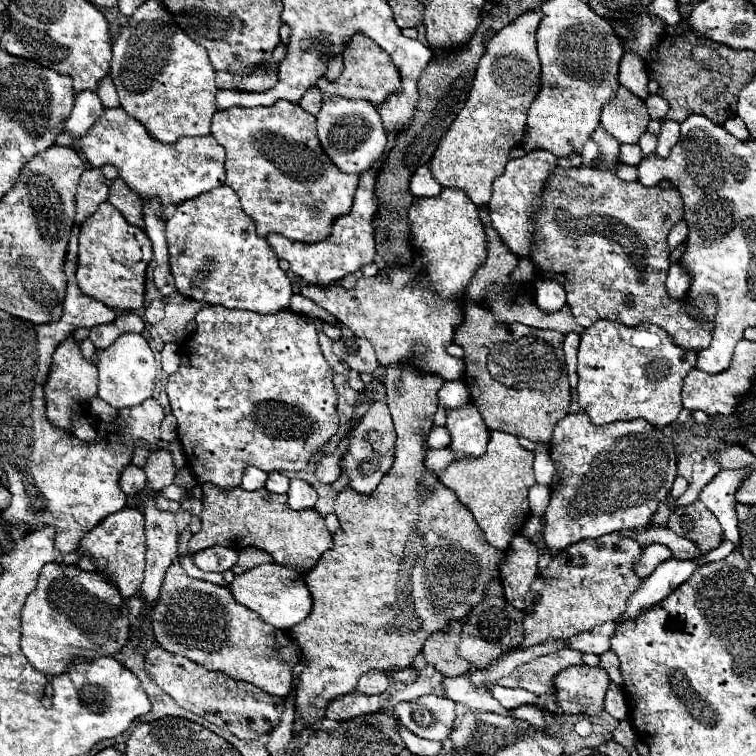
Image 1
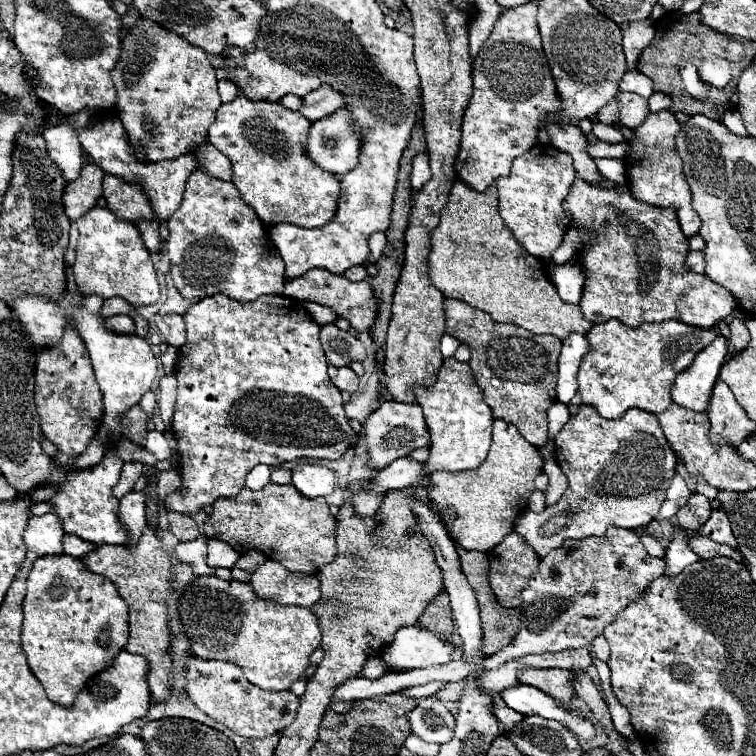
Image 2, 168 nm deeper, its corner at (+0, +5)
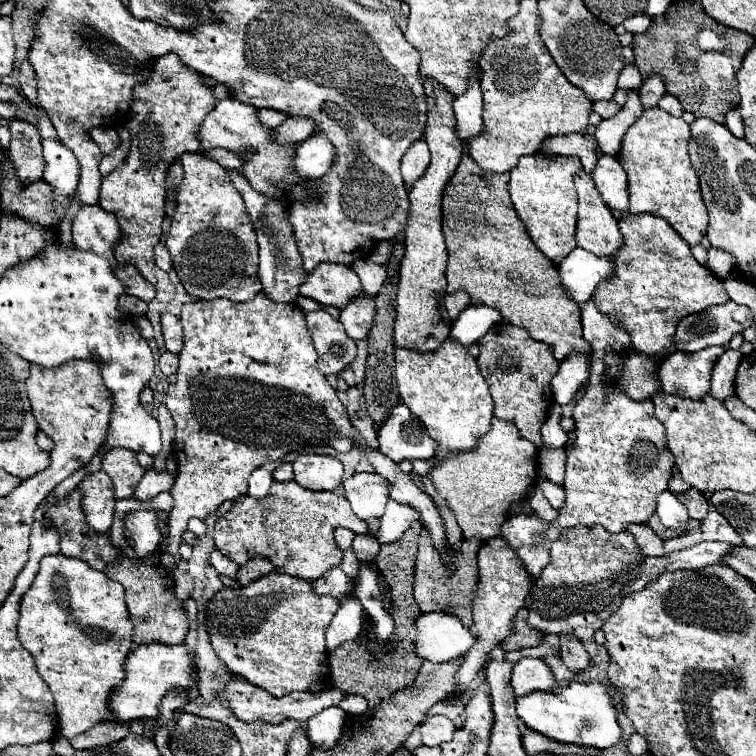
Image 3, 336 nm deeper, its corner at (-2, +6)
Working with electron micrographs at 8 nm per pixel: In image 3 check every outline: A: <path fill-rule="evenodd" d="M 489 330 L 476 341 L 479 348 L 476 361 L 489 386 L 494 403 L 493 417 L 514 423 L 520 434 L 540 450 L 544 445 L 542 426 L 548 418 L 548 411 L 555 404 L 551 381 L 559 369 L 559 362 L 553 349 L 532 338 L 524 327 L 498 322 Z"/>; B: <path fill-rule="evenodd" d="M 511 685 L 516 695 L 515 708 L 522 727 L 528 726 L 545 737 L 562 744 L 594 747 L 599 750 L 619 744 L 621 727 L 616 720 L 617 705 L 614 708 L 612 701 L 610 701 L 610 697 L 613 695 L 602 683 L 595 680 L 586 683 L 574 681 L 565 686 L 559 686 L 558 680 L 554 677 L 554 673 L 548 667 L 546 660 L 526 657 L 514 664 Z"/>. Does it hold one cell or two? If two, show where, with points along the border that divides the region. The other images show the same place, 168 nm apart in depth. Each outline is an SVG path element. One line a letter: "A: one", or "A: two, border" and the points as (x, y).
A: one
B: two, border (559, 687), (552, 690), (531, 690), (516, 697)

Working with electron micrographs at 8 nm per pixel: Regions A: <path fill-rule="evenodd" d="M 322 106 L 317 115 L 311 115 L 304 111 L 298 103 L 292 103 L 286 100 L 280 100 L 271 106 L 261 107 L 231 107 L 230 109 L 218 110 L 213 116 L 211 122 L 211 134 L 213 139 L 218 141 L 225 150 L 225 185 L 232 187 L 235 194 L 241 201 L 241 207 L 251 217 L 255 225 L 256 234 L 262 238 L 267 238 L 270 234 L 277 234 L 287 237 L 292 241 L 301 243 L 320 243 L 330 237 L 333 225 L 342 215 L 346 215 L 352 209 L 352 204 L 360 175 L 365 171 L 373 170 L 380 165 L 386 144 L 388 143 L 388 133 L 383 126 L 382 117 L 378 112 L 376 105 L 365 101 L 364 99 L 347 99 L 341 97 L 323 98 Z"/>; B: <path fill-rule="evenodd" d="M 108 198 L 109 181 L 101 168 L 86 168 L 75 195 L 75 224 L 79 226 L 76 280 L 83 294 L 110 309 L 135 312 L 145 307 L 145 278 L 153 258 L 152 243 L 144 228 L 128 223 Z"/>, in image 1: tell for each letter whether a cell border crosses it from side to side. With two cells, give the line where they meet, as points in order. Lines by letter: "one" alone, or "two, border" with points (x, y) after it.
A: two, border (315, 115), (316, 136), (322, 150), (340, 170), (359, 175)
B: two, border (106, 200), (93, 212), (78, 225)

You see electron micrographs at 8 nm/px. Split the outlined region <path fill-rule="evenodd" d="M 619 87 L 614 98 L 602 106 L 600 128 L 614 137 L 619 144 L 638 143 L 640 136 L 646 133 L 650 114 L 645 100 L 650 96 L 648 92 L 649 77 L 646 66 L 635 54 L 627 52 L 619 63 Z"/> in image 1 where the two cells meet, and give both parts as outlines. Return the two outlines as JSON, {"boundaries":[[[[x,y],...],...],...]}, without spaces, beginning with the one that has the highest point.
{"boundaries":[[[[627,52],[622,57],[619,63],[618,76],[619,86],[627,87],[639,99],[646,100],[650,96],[646,66],[635,54]]],[[[619,86],[614,98],[602,106],[600,128],[619,144],[635,144],[646,133],[650,120],[645,100]]]]}

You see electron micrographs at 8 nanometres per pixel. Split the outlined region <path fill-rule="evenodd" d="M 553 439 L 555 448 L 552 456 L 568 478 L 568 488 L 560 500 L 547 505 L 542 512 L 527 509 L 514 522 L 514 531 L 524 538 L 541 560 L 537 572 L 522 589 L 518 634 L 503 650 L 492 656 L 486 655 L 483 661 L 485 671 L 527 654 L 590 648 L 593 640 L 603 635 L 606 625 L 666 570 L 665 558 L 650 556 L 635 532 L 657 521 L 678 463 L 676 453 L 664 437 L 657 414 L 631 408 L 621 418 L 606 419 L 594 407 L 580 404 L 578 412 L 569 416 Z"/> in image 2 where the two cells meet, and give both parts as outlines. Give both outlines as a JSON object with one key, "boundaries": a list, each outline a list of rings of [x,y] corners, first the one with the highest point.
{"boundaries":[[[[580,404],[578,412],[574,416],[569,416],[564,427],[553,439],[555,448],[552,456],[568,478],[568,488],[560,500],[547,505],[542,512],[535,513],[527,509],[514,522],[514,531],[524,538],[539,558],[544,558],[550,550],[562,547],[568,539],[603,536],[609,526],[636,530],[657,521],[666,490],[672,482],[678,463],[676,453],[664,437],[657,414],[631,408],[621,418],[606,419],[600,416],[594,407]]],[[[609,526],[603,536],[587,536],[581,539],[568,539],[562,547],[550,550],[541,558],[537,572],[522,589],[523,604],[519,607],[519,632],[511,643],[483,661],[485,671],[501,666],[509,661],[525,657],[527,654],[547,654],[561,650],[591,647],[597,636],[603,635],[604,628],[620,614],[629,602],[646,591],[653,580],[664,575],[665,558],[650,556],[636,535],[635,530]]]]}

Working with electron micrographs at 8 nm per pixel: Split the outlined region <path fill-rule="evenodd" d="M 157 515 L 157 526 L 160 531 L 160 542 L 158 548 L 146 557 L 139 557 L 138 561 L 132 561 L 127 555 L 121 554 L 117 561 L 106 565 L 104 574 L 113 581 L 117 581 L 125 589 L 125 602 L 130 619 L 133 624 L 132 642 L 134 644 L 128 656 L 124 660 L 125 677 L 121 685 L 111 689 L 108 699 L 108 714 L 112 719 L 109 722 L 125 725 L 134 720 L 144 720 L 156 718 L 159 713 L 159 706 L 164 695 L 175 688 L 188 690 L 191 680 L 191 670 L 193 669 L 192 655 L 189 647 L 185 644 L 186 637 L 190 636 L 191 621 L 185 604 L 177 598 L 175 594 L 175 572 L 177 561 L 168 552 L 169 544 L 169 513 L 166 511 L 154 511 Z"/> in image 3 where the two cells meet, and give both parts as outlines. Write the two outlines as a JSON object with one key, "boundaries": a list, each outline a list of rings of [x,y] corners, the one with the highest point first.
{"boundaries":[[[[154,511],[157,515],[157,526],[160,531],[160,542],[158,548],[153,553],[146,557],[139,557],[138,561],[132,561],[127,555],[121,554],[117,561],[106,565],[103,569],[104,574],[113,581],[117,581],[125,589],[125,602],[130,619],[133,624],[132,642],[135,646],[146,645],[147,643],[163,643],[164,645],[180,645],[185,644],[186,637],[190,636],[191,621],[188,618],[188,613],[185,604],[177,598],[175,594],[175,572],[177,569],[177,561],[174,561],[174,556],[168,552],[169,544],[169,513],[166,511]]],[[[147,643],[133,646],[124,660],[125,677],[121,685],[111,689],[108,699],[109,722],[125,725],[134,720],[156,718],[164,695],[175,688],[188,690],[191,680],[193,660],[186,644],[164,645]]]]}

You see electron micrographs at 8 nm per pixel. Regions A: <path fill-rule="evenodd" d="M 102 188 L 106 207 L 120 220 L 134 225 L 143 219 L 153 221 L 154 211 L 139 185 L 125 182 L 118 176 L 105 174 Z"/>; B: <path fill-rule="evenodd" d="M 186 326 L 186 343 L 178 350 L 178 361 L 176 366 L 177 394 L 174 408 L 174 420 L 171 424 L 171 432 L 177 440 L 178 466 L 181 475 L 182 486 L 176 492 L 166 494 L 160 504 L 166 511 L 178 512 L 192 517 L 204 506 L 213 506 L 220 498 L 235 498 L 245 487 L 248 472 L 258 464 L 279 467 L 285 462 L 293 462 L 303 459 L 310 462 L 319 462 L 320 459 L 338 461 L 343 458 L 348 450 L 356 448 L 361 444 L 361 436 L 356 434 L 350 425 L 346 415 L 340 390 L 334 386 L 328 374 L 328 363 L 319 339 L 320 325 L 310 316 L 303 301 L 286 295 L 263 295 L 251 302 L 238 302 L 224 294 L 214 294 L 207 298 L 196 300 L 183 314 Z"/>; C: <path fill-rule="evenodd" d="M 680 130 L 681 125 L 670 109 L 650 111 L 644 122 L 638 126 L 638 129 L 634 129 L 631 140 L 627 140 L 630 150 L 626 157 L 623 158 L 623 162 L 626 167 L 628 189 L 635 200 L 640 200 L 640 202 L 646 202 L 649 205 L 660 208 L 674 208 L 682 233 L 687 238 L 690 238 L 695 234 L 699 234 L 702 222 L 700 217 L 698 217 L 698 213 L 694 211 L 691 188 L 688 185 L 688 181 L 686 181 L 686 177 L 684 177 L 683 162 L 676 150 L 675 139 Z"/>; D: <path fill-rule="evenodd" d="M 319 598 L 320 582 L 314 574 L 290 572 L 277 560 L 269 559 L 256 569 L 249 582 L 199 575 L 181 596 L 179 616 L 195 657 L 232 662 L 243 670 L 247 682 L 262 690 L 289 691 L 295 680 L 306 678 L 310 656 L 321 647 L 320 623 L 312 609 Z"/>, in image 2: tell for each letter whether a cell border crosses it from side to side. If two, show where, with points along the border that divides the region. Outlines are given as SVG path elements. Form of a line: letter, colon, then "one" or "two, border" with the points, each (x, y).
A: one
B: one
C: one
D: two, border (248, 583), (261, 597), (270, 598), (283, 604), (311, 607)

